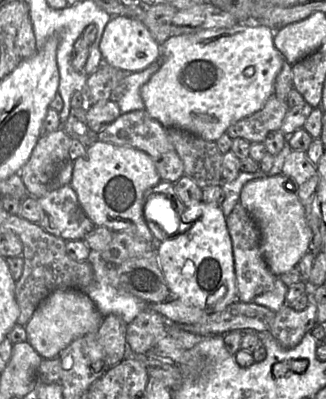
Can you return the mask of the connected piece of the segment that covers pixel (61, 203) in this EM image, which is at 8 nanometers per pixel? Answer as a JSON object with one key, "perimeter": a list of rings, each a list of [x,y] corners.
{"perimeter":[[[69,184],[51,188],[37,201],[41,208],[38,224],[48,233],[65,241],[83,240],[96,227],[82,210]]]}

